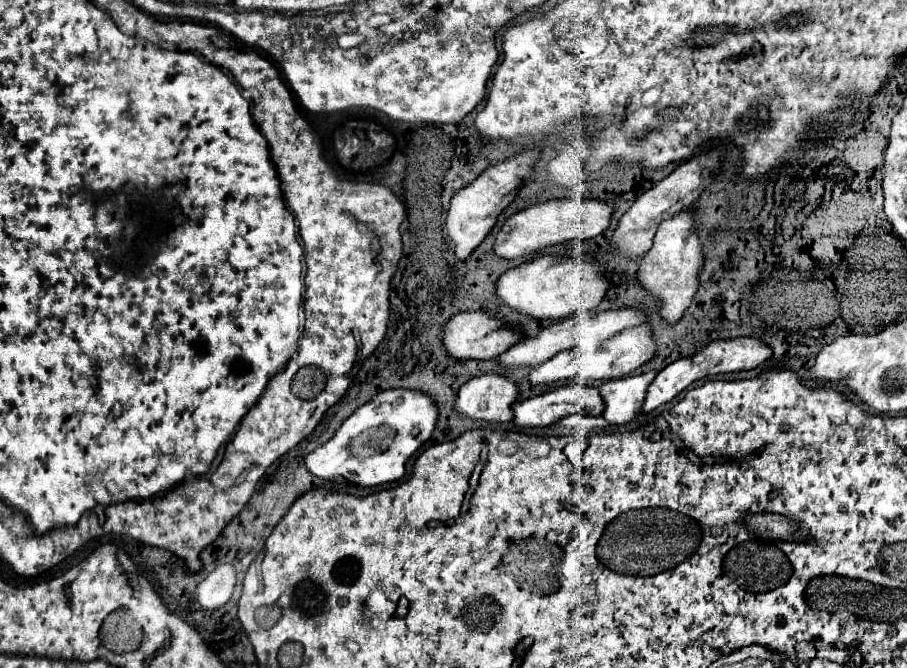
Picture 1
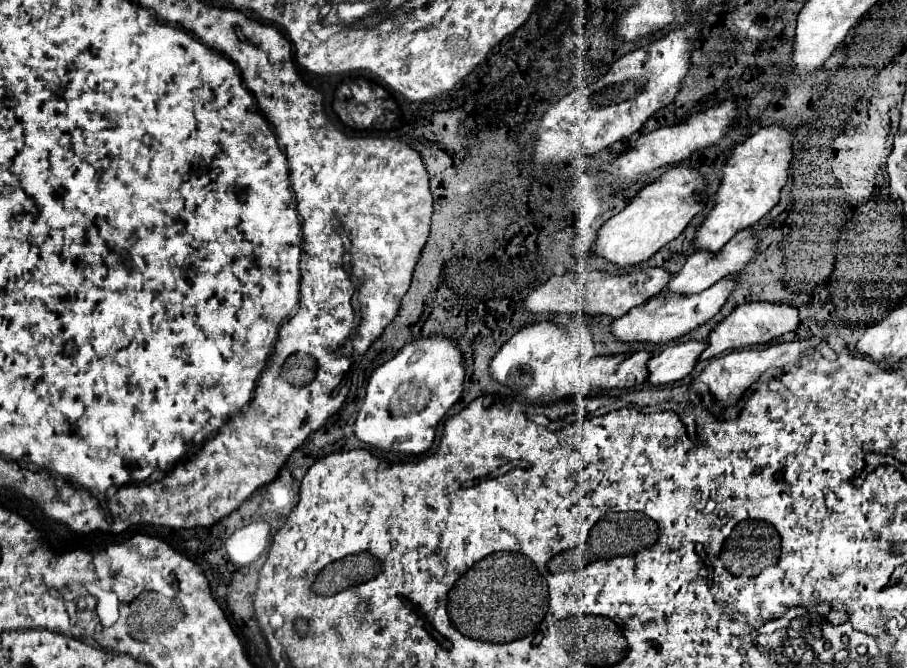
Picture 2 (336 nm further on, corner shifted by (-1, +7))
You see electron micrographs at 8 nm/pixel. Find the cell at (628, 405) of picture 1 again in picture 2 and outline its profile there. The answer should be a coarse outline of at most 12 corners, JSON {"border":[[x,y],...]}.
{"border":[[704,341],[668,345],[648,363],[648,383],[672,385],[692,373]]}

